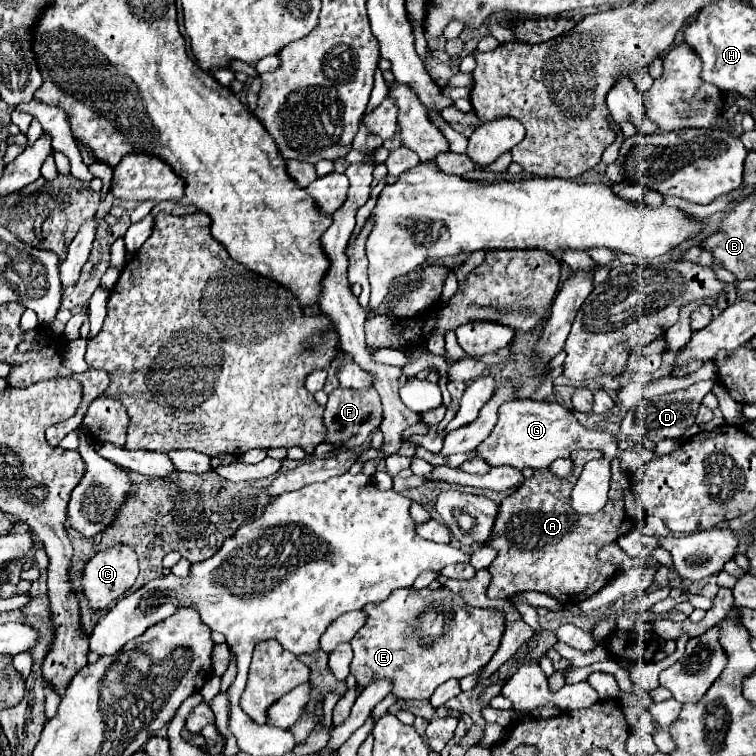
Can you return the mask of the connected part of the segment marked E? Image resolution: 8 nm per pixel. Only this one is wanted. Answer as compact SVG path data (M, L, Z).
M398 588L384 602L366 604L362 610L368 618L352 640L354 660L350 664L350 670L356 676L356 684L360 688L388 678L392 682L392 694L400 700L430 700L432 692L446 680L464 678L486 666L498 650L500 636L504 632L504 618L500 612L496 612L494 608L472 608L448 588Z

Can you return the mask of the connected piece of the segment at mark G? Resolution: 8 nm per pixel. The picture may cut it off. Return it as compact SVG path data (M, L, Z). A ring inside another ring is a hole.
M516 398L500 406L498 424L492 434L476 448L478 456L484 458L490 466L514 466L518 470L530 468L548 468L556 458L568 458L576 448L594 448L604 454L606 460L618 456L618 440L604 432L604 430L588 430L576 422L572 414L558 402L544 402L544 400L530 400L530 398Z

